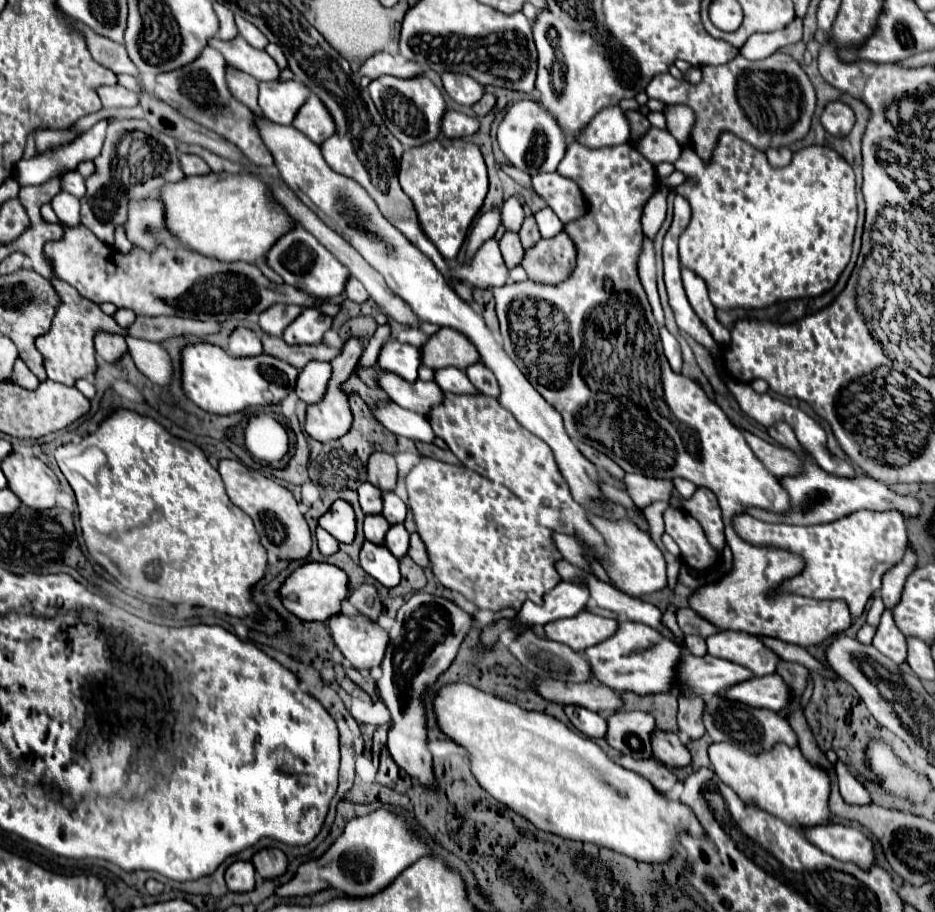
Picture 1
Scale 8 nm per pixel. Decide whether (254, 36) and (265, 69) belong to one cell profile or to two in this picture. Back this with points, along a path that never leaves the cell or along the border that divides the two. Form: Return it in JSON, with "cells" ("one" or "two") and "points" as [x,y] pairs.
{"cells":"two","points":[[238,33],[241,36],[243,36],[243,38],[253,48],[257,48],[257,50],[265,50]]}

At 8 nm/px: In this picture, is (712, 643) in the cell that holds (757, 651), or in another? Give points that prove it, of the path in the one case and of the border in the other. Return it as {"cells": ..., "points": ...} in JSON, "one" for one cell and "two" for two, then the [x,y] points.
{"cells":"one","points":[[734,641]]}

